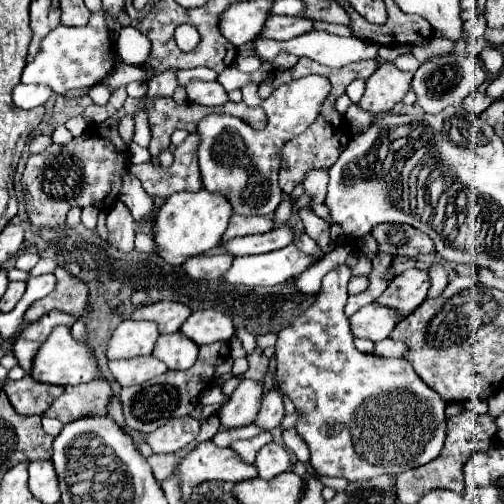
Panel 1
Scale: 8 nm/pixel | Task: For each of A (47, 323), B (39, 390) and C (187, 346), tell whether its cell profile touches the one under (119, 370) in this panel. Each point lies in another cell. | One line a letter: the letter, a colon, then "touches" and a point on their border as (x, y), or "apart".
A: apart
B: apart
C: touches (160, 360)

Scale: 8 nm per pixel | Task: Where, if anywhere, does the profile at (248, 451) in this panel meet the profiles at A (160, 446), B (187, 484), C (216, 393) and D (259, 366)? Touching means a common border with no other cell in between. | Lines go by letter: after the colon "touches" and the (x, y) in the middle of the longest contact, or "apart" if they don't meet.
A: apart
B: touches (239, 457)
C: apart
D: apart

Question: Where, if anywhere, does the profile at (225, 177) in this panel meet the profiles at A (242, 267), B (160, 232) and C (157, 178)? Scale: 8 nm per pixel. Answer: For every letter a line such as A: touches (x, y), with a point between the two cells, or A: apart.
A: apart
B: touches (223, 196)
C: touches (197, 159)

